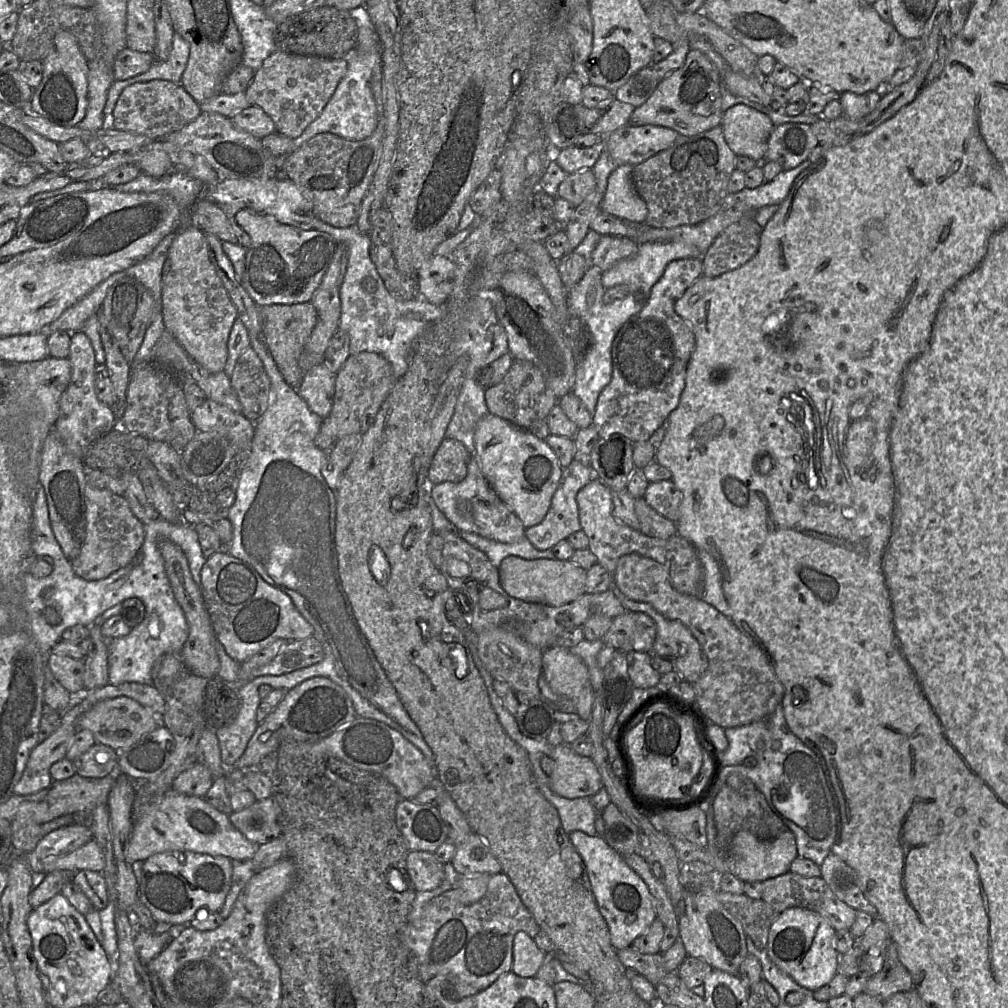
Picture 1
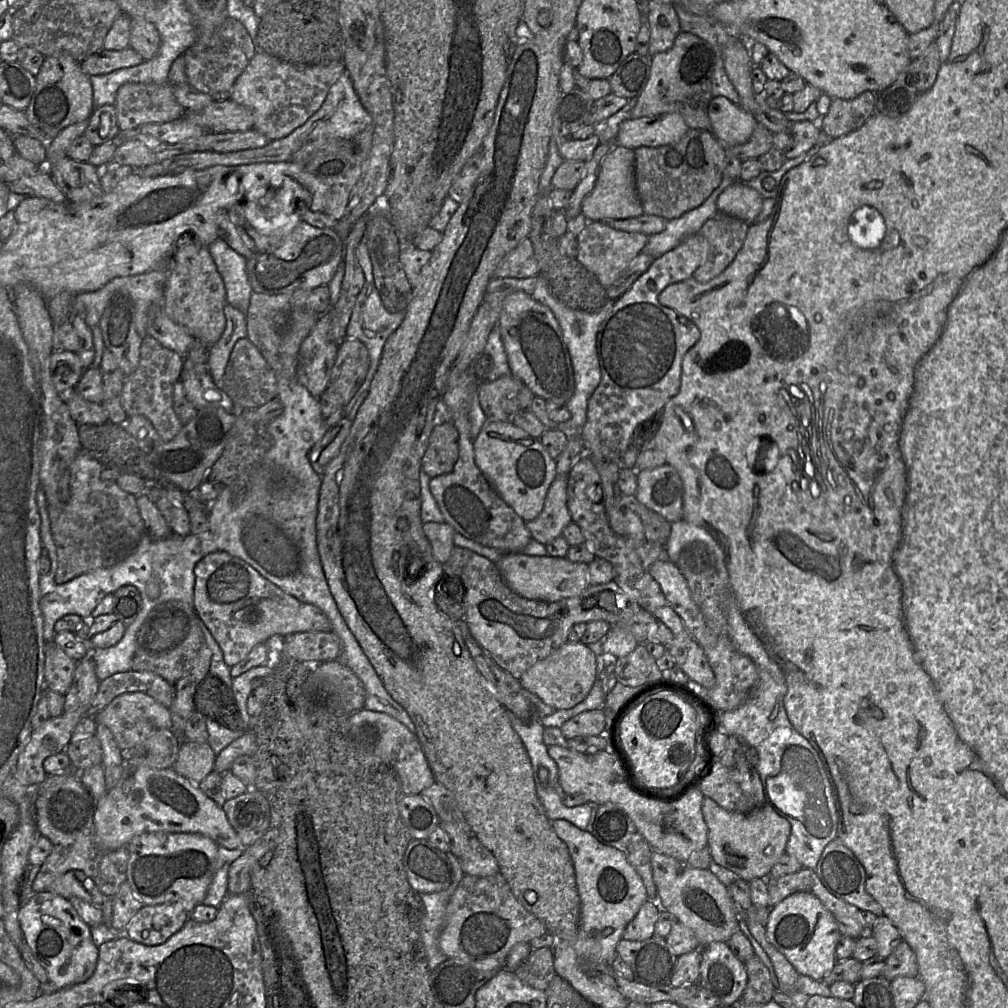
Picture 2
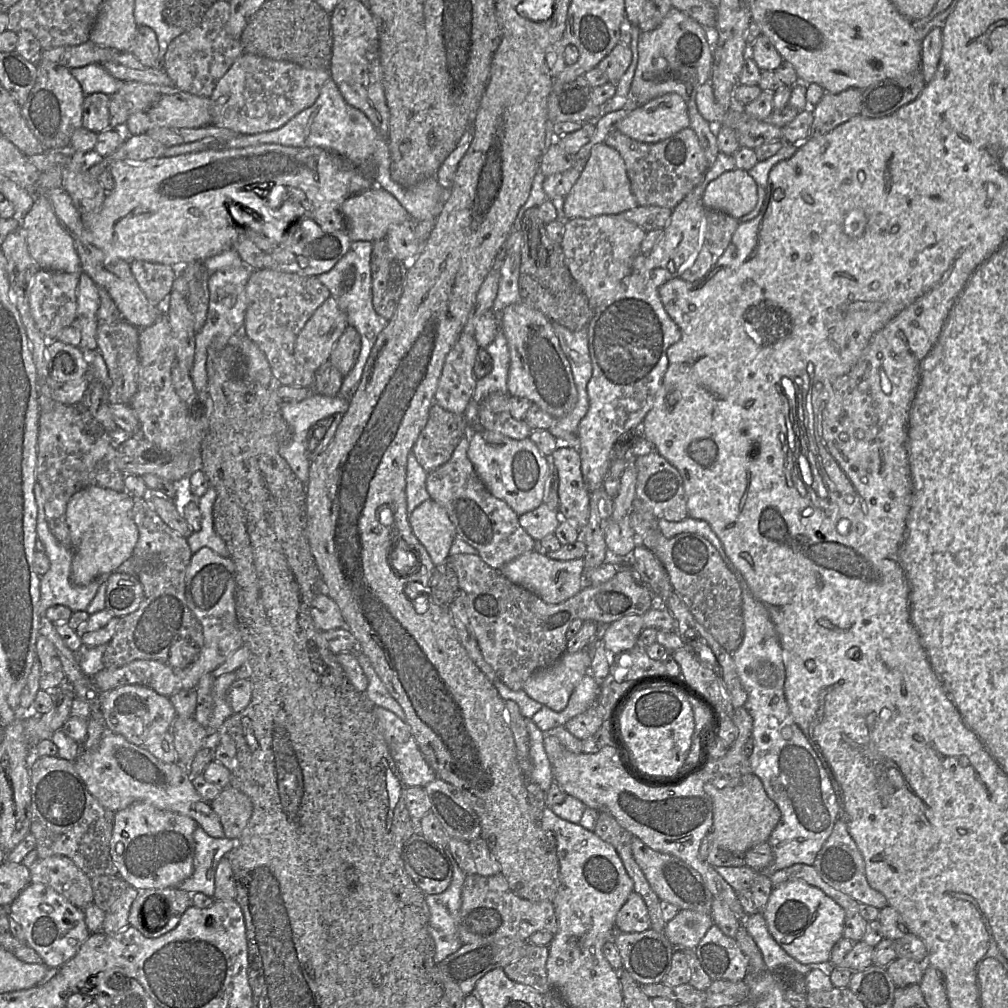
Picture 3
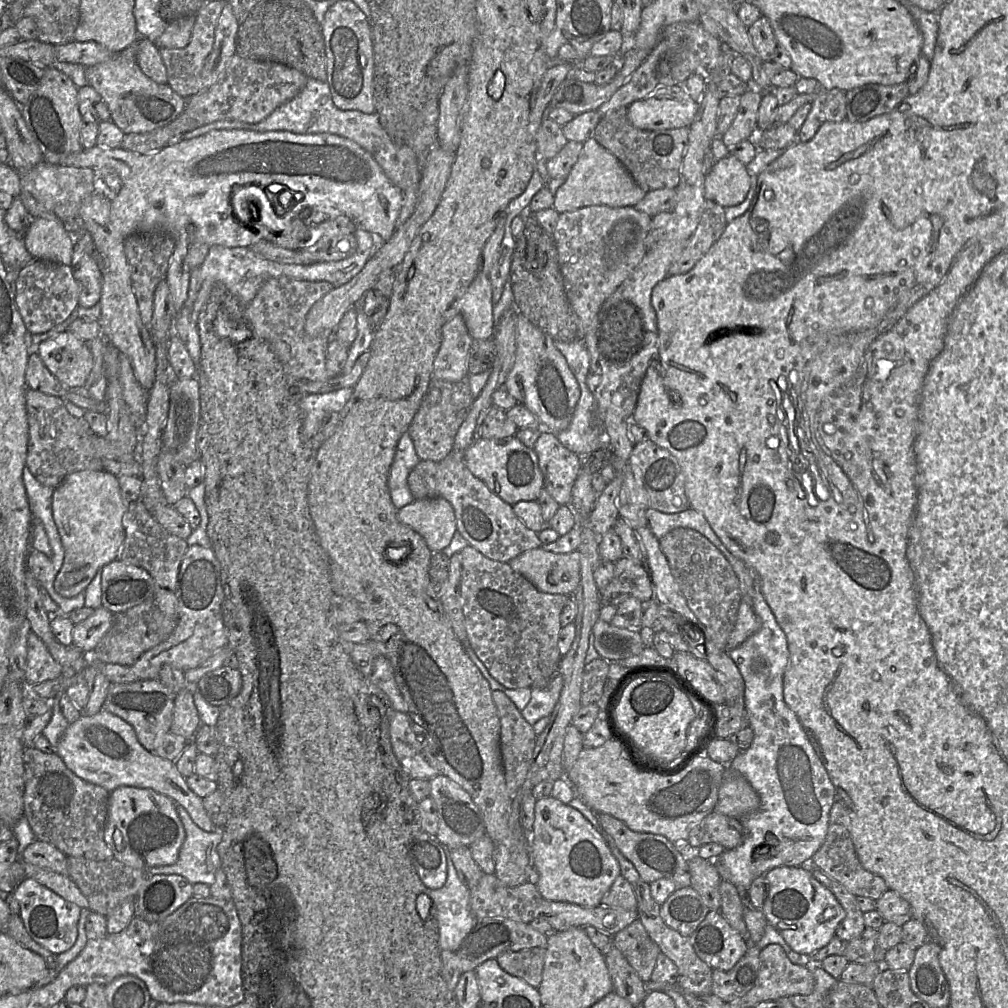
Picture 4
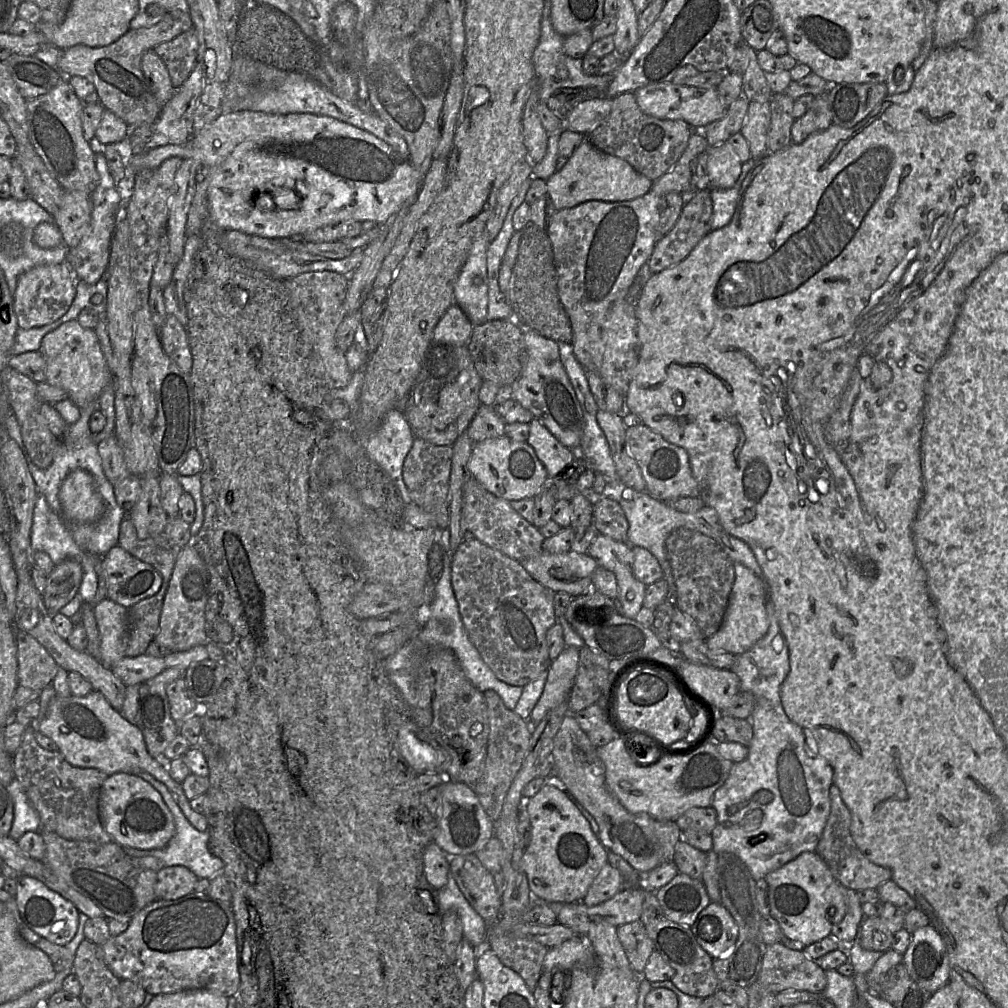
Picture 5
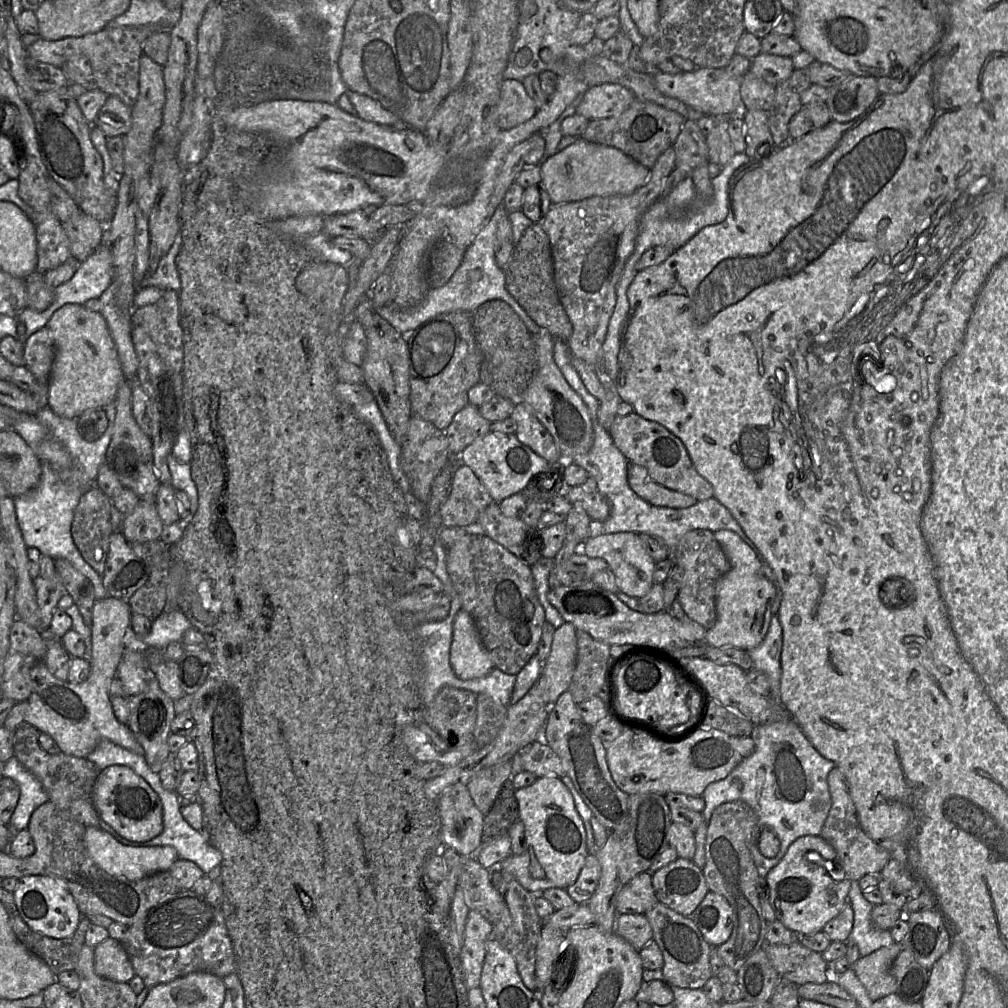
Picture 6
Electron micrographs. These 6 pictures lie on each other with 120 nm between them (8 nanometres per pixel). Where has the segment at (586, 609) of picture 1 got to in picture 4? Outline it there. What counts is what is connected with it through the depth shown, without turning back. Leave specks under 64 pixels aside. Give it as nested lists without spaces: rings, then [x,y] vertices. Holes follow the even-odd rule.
[[[471,545],[461,550],[460,556],[460,593],[468,642],[490,674],[509,689],[532,688],[536,680],[550,679],[557,674],[562,658],[558,650],[562,628],[560,614],[570,596],[541,592],[524,576],[515,572],[508,562],[492,560]],[[621,557],[615,562],[610,583],[600,590],[600,603],[601,606],[618,606],[630,597],[641,602],[648,601],[654,599],[654,589],[641,562]]]

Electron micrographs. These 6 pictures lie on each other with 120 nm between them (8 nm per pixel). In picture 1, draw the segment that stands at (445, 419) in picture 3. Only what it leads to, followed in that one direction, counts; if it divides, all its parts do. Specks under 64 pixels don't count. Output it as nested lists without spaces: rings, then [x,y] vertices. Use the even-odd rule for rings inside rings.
[[[445,437],[435,452],[428,470],[431,485],[458,483],[465,479],[471,454],[458,440]]]

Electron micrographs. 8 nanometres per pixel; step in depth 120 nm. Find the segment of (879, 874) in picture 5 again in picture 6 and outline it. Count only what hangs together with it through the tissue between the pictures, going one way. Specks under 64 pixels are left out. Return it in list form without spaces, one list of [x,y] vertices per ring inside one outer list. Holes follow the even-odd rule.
[[[835,766],[829,772],[827,781],[831,796],[831,809],[825,820],[820,836],[834,848],[837,854],[836,861],[834,861],[834,870],[837,874],[834,875],[832,871],[830,871],[830,874],[835,879],[846,878],[851,881],[859,881],[866,874],[879,874],[890,859],[889,852],[868,837],[860,826],[856,808],[850,796],[846,780],[838,767]]]

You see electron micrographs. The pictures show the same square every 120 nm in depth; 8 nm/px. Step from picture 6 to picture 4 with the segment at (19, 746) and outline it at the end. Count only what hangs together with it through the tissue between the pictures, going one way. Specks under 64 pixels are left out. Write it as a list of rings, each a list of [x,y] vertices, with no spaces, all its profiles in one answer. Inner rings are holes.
[[[33,746],[26,747],[23,764],[24,816],[36,839],[54,845],[66,856],[95,861],[114,858],[104,840],[110,793],[101,786],[79,778],[55,752],[45,753]]]

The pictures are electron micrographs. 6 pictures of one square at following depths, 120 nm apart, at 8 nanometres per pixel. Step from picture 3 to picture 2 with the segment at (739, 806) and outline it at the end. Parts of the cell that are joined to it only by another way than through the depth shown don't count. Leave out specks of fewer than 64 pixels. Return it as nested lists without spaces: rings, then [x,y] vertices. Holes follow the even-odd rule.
[[[709,797],[703,798],[702,814],[708,829],[708,847],[711,858],[747,882],[769,877],[773,866],[786,853],[791,833],[790,822],[772,805],[766,803],[749,813],[729,812]]]

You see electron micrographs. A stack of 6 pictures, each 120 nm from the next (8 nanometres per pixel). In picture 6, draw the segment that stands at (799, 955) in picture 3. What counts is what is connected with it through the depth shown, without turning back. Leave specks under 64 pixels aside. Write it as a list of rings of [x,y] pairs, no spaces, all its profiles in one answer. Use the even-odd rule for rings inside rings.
[[[820,835],[802,836],[788,848],[781,861],[767,874],[770,902],[776,918],[799,936],[823,931],[824,926],[835,918],[847,902],[851,880],[835,879],[834,848]]]

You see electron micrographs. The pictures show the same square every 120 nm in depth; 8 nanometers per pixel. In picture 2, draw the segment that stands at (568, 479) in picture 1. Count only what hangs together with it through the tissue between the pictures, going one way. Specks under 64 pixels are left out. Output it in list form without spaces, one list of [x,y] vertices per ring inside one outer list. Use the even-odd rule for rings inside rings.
[[[568,474],[557,475],[545,498],[541,513],[531,521],[525,522],[532,538],[541,544],[548,544],[559,536],[572,522],[567,506]]]

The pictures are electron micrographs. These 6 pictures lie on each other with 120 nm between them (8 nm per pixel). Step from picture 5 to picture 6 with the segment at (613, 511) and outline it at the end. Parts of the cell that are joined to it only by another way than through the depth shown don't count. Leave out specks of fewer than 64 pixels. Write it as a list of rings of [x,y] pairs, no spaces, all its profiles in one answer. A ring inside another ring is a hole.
[[[574,486],[566,487],[562,495],[572,506],[583,509],[594,523],[602,523],[610,515],[610,504],[598,491],[587,492],[581,486]]]

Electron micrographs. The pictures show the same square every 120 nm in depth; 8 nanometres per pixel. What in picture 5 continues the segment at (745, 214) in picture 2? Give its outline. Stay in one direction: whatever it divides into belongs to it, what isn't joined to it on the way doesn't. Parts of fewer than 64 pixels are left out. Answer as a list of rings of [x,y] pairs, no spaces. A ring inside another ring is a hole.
[[[728,142],[709,147],[706,184],[708,188],[729,189],[737,182],[742,162]]]

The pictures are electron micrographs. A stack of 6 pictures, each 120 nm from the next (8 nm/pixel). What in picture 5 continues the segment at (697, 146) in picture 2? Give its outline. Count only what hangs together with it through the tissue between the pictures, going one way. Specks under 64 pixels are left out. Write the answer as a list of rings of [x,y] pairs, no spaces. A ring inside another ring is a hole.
[[[623,93],[613,98],[610,114],[587,138],[599,150],[625,160],[655,182],[677,163],[692,131],[684,120],[658,119],[645,114],[637,104],[635,93]]]

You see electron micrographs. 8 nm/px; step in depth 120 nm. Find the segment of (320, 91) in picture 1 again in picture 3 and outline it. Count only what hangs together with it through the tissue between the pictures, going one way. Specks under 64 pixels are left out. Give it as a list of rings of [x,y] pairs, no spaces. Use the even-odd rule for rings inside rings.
[[[242,54],[219,79],[209,97],[212,125],[228,128],[237,134],[279,129],[312,106],[329,79],[328,69],[307,69],[286,61]]]

